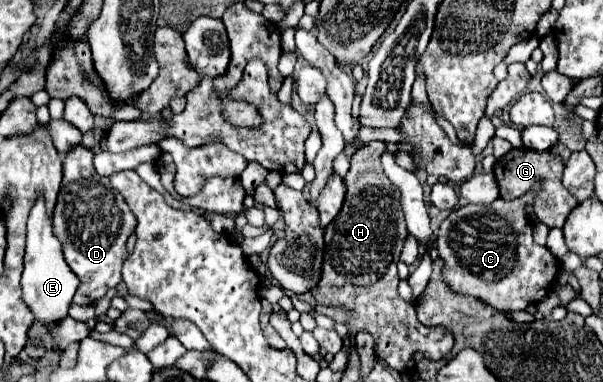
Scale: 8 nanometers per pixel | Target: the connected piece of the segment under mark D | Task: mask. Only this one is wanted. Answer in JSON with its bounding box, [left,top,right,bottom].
[53,144,137,304]

